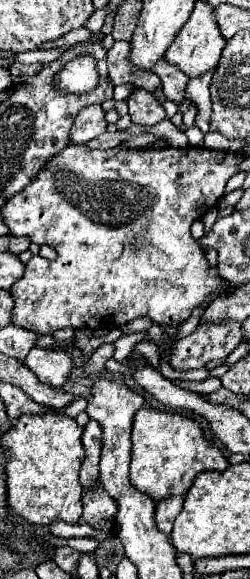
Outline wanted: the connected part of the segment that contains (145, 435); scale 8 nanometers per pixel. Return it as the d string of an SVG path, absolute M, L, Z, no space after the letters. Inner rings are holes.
M141 407L133 419L131 433L131 471L129 479L137 491L159 501L171 495L185 495L201 471L223 471L229 467L221 449L211 445L199 423L177 413L161 413L153 407Z

